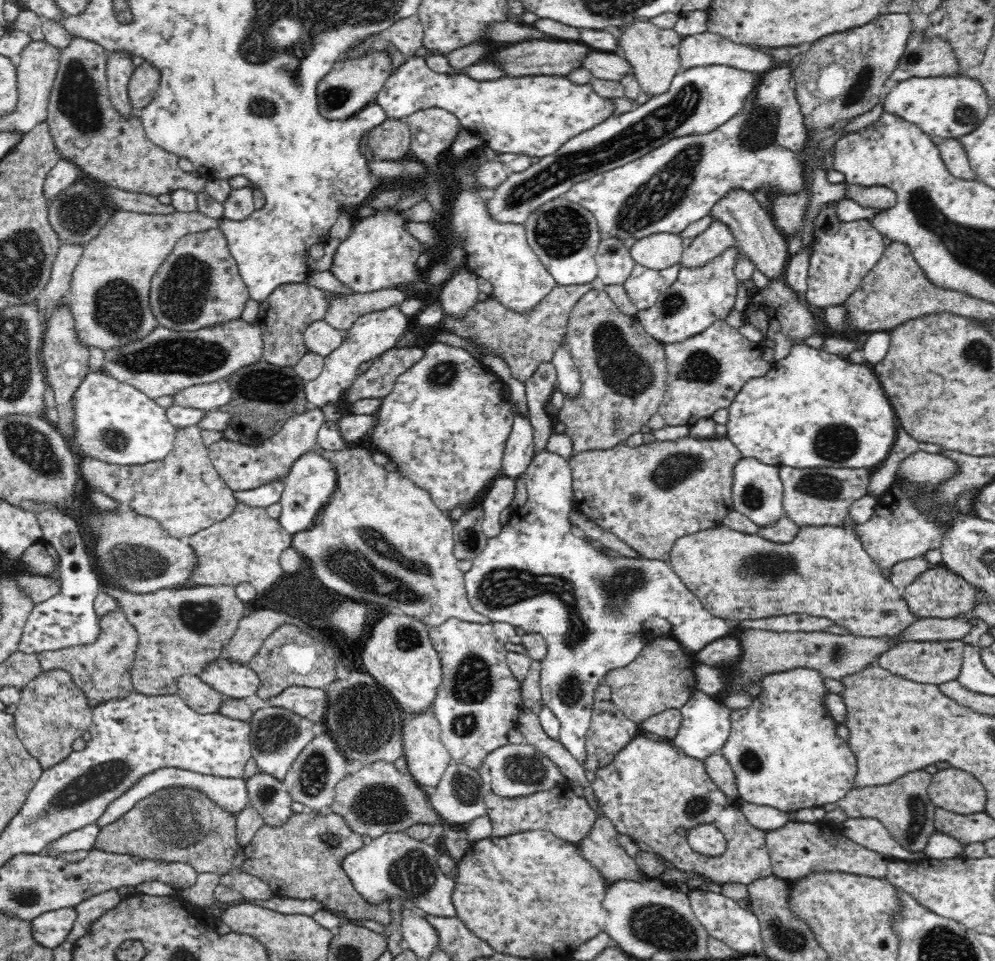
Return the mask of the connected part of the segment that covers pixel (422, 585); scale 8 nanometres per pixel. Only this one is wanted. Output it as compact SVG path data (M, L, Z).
M345 446L339 451L326 451L322 448L317 448L317 451L335 466L338 486L334 496L332 496L332 500L319 512L315 523L308 530L293 535L291 546L307 558L312 570L314 570L314 574L324 582L324 586L328 586L328 588L336 590L338 594L348 596L350 599L364 600L370 603L376 602L376 604L385 604L389 608L398 608L405 615L414 617L432 628L444 624L448 619L458 619L464 622L477 622L480 624L492 622L487 616L476 612L472 608L470 599L467 597L465 580L463 579L464 572L458 569L456 565L458 559L453 555L455 523L446 513L442 513L438 509L426 490L415 486L412 481L404 479L396 471L388 472L382 465L379 466L374 463L372 454L366 448Z

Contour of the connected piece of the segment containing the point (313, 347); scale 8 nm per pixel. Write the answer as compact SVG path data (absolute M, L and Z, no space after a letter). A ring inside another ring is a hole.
M316 321L308 325L303 339L309 352L326 357L342 345L343 336L343 332L328 322Z

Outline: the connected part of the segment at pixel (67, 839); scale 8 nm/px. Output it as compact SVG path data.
M94 822L90 826L84 826L84 828L79 830L68 832L68 834L49 843L42 854L58 858L62 854L72 854L72 852L80 850L90 852L96 848L96 840L98 840L100 830Z

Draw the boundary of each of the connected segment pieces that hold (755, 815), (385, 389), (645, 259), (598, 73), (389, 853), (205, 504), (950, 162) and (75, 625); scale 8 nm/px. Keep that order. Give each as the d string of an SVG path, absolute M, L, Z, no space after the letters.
M740 799L740 810L745 814L753 828L764 832L772 832L784 828L792 822L788 812L782 812L772 806L752 804Z
M419 347L392 348L384 352L374 366L346 391L345 401L353 404L363 398L386 397L392 392L398 376L420 362L425 354L426 350Z
M658 232L638 239L629 251L635 263L664 270L681 262L684 249L684 238L679 234Z
M591 49L580 61L580 67L588 69L594 79L618 82L622 76L626 76L626 72L633 70L623 55L597 49Z
M406 832L384 834L360 850L344 858L342 868L349 876L354 889L370 905L382 905L393 898L403 898L420 913L434 916L455 916L453 891L457 878L450 879L440 868L438 850L411 838Z
M196 425L177 429L172 452L162 460L143 465L113 465L82 456L81 480L124 507L157 520L168 534L188 539L223 521L237 504L235 492L222 481L212 464L201 431Z
M942 138L936 146L945 166L954 176L967 181L978 180L979 176L972 170L961 139Z
M32 504L28 510L36 515L43 541L50 543L60 559L61 587L58 594L37 604L27 618L18 648L25 653L58 651L72 645L95 643L102 630L101 615L95 611L95 598L100 594L101 573L92 564L92 556L80 535L80 526L68 508L57 504Z

